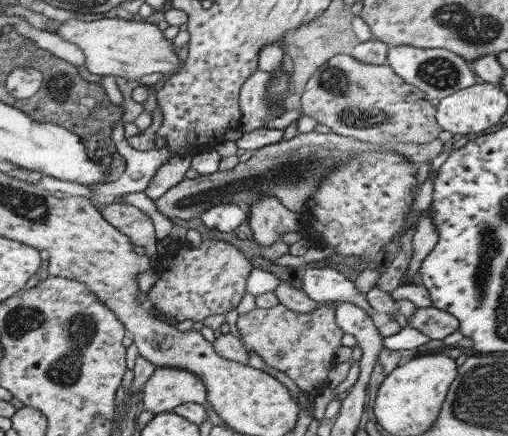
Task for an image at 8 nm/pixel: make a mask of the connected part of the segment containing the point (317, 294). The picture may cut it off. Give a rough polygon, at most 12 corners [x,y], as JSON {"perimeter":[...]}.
{"perimeter":[[302,268],[314,302],[349,302],[371,316],[366,297],[337,270]]}

